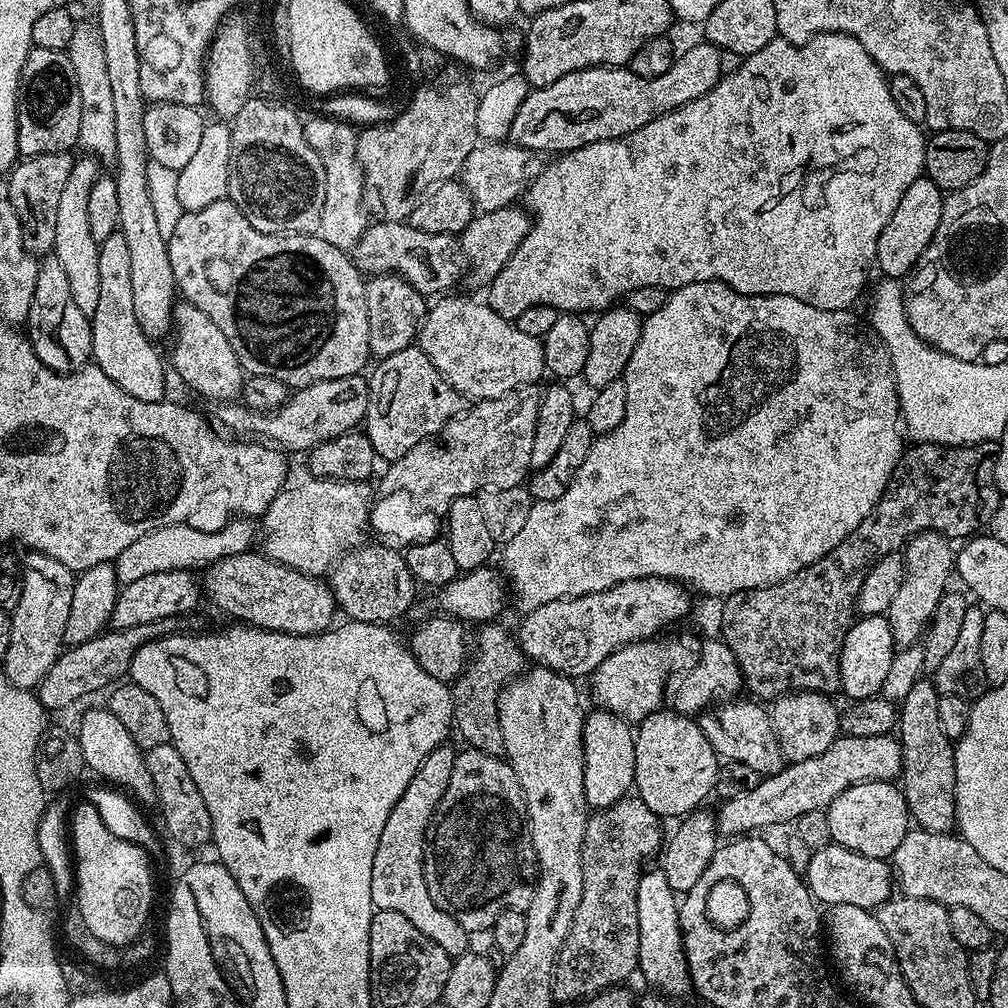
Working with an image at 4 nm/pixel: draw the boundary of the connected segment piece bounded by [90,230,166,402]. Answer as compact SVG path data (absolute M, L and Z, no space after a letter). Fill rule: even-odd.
M118 230L114 234L110 234L110 238L106 238L106 242L100 245L100 253L98 254L98 310L94 310L94 314L90 317L92 325L92 355L95 367L100 368L106 378L110 378L110 382L118 382L118 386L122 386L122 390L126 390L126 394L130 394L134 398L138 398L142 402L158 402L165 399L164 392L164 368L166 372L166 360L160 357L160 352L155 343L149 340L148 335L142 330L142 326L138 326L138 317L134 314L134 293L130 287L130 250L126 247L126 238Z

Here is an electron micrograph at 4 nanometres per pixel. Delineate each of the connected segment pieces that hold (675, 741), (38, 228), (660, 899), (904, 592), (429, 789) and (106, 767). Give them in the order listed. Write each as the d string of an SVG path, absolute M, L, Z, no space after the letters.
M675 710L655 712L639 721L634 737L634 792L655 816L683 818L713 795L722 764L691 715Z
M66 151L21 159L7 177L10 206L14 206L14 214L18 214L22 230L22 246L26 246L31 256L43 258L54 249L58 201L62 195L62 186L66 186L66 178L70 178L70 170L74 163L72 155L71 151Z
M652 866L641 871L636 897L638 898L639 975L644 975L645 982L653 984L656 987L653 989L659 990L665 997L684 996L692 988L692 979L688 973L682 934L678 926L680 909L677 893L670 890L670 882L666 882L666 874L662 874L660 867Z
M927 530L917 532L902 549L904 557L904 577L902 578L902 587L898 590L894 602L890 602L887 610L888 625L890 634L894 638L897 649L914 648L921 643L926 629L932 622L932 615L938 606L938 602L943 598L944 593L949 591L950 584L948 579L954 576L954 548L951 548L949 537L942 536L938 532L929 532Z
M442 743L426 754L422 766L418 766L418 774L410 778L410 786L406 786L402 798L394 802L394 810L390 810L390 818L386 818L382 838L378 838L378 851L374 854L374 870L370 870L370 898L379 910L403 914L421 934L430 938L430 942L438 942L448 956L455 958L469 951L470 933L457 920L450 918L450 914L434 906L434 898L430 898L430 890L426 890L424 877L426 830L438 802L442 802L442 794L446 794L446 785L450 782L456 761L457 749L450 745Z
M108 707L90 709L80 720L78 735L82 746L82 758L89 773L97 772L104 779L101 781L131 794L137 801L155 801L156 791L152 785L150 770L146 770L144 752L136 745L134 738L130 738L126 726L118 722L114 714L110 714Z

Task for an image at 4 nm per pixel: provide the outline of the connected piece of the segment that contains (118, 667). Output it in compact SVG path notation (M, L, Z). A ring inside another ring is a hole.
M171 616L158 622L146 622L146 626L105 630L99 636L90 638L90 642L71 645L67 650L61 651L54 666L50 666L46 678L42 678L38 686L40 705L52 713L59 708L68 708L71 704L78 703L83 696L92 696L100 691L103 693L109 686L123 681L129 675L134 654L138 654L138 650L146 646L146 642L179 633L180 623L177 617Z

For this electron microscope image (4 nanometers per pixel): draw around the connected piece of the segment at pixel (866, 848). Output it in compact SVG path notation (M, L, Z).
M886 780L862 782L858 786L850 786L850 790L842 790L826 811L832 843L866 854L866 858L888 860L894 850L902 846L902 838L906 838L910 830L910 813L904 793L895 783Z

